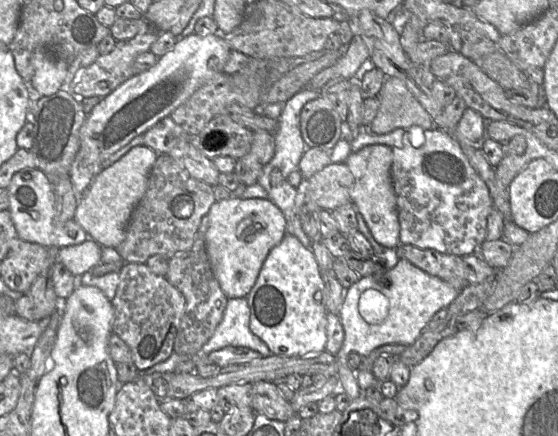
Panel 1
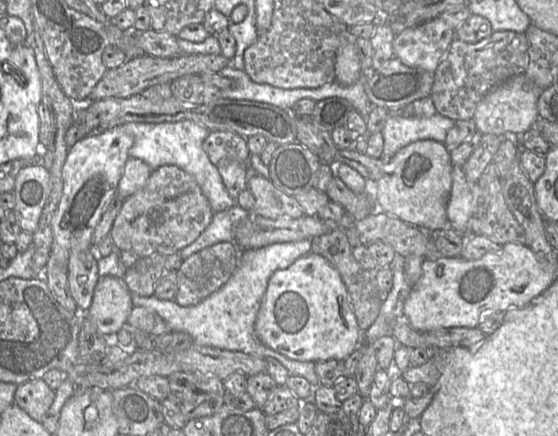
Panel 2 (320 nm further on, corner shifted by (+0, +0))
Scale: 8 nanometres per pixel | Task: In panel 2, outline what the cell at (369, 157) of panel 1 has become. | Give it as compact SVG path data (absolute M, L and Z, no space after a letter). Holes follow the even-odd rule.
M434 140L412 142L388 160L386 174L380 180L371 182L376 206L427 232L450 228L446 210L452 186L452 168L450 152L444 143Z

